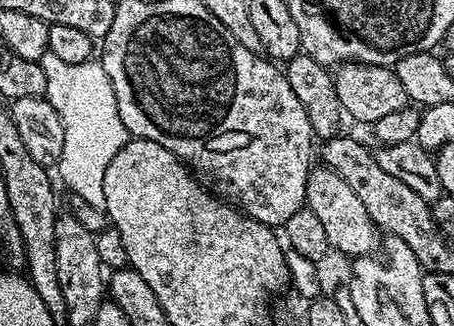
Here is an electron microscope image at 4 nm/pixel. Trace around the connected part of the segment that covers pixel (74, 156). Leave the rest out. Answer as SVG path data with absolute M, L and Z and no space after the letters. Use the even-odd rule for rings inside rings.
M48 51L39 62L43 69L43 77L47 77L44 98L48 99L55 113L59 113L59 121L63 121L63 153L55 164L55 171L61 174L62 181L70 187L69 191L72 194L78 195L89 205L104 208L103 173L107 165L111 165L111 157L115 157L115 153L119 153L119 149L123 149L123 145L131 138L129 130L119 117L119 105L115 101L115 89L111 85L111 77L107 77L99 61L67 65L67 61L55 57L55 53Z

